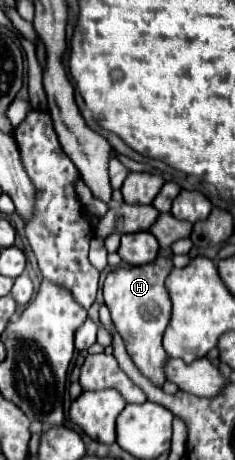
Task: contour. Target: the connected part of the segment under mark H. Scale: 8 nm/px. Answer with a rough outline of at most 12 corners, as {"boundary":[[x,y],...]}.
{"boundary":[[171,259],[117,267],[105,305],[139,371],[167,381]]}

